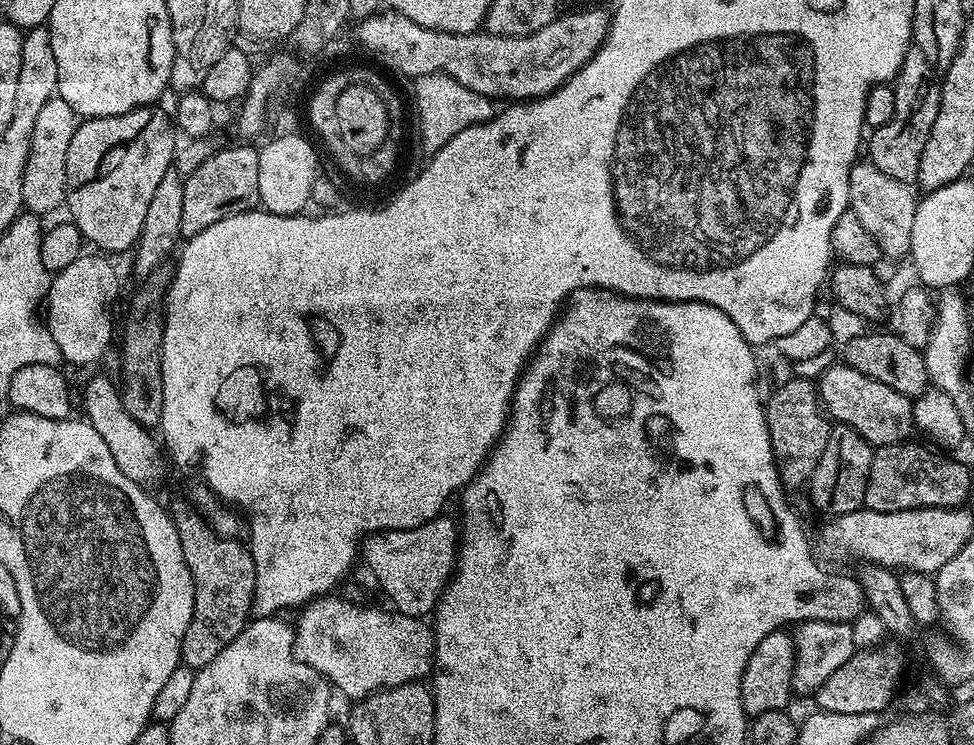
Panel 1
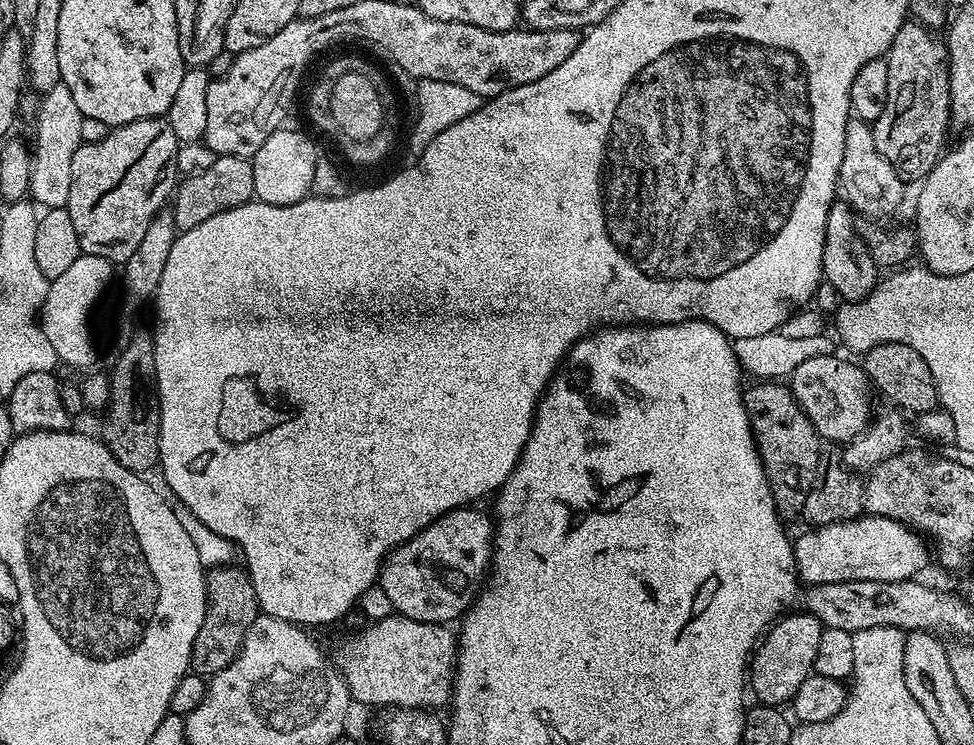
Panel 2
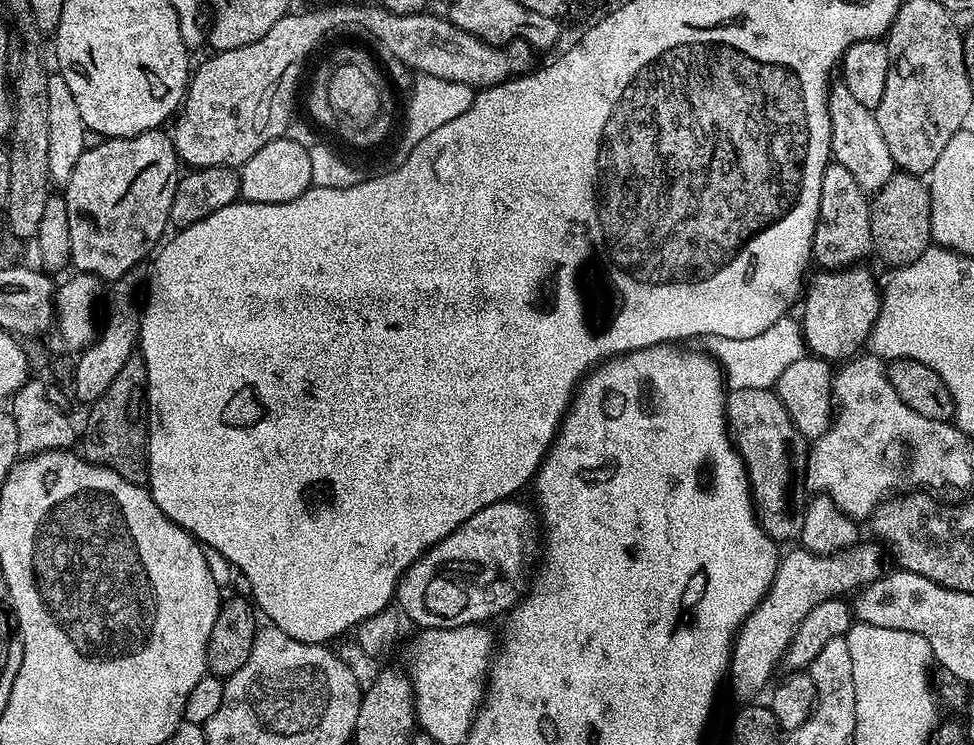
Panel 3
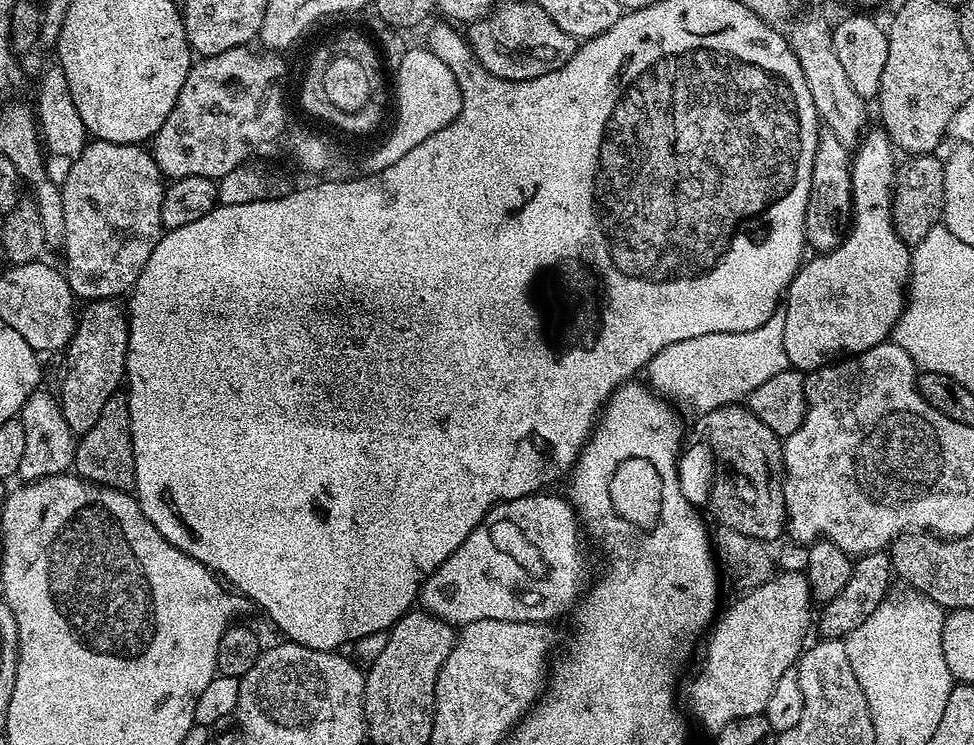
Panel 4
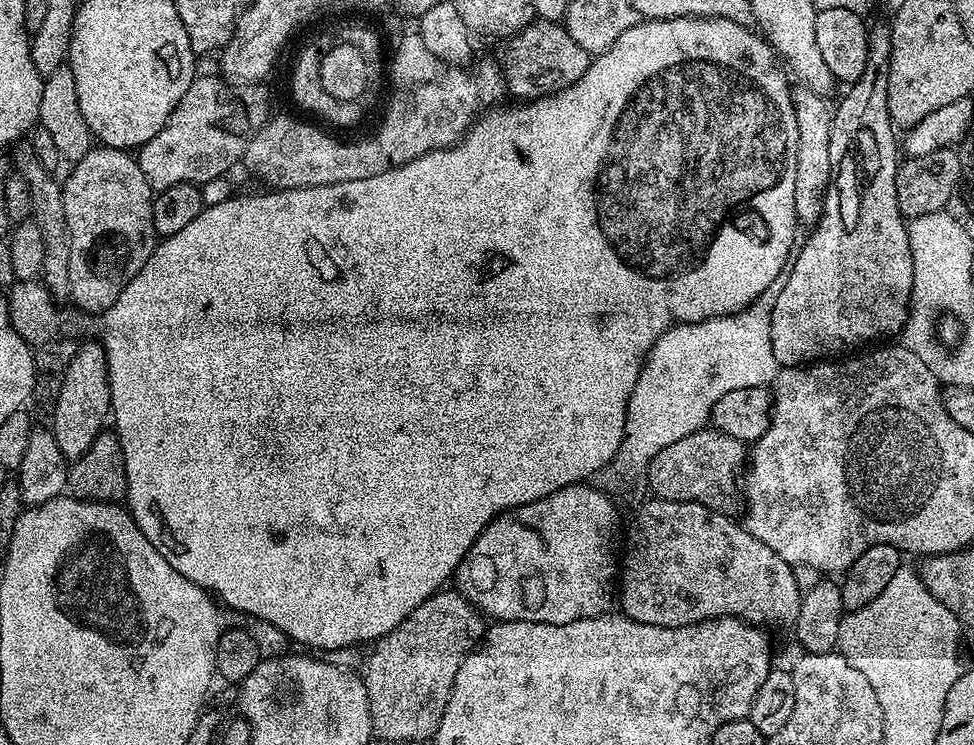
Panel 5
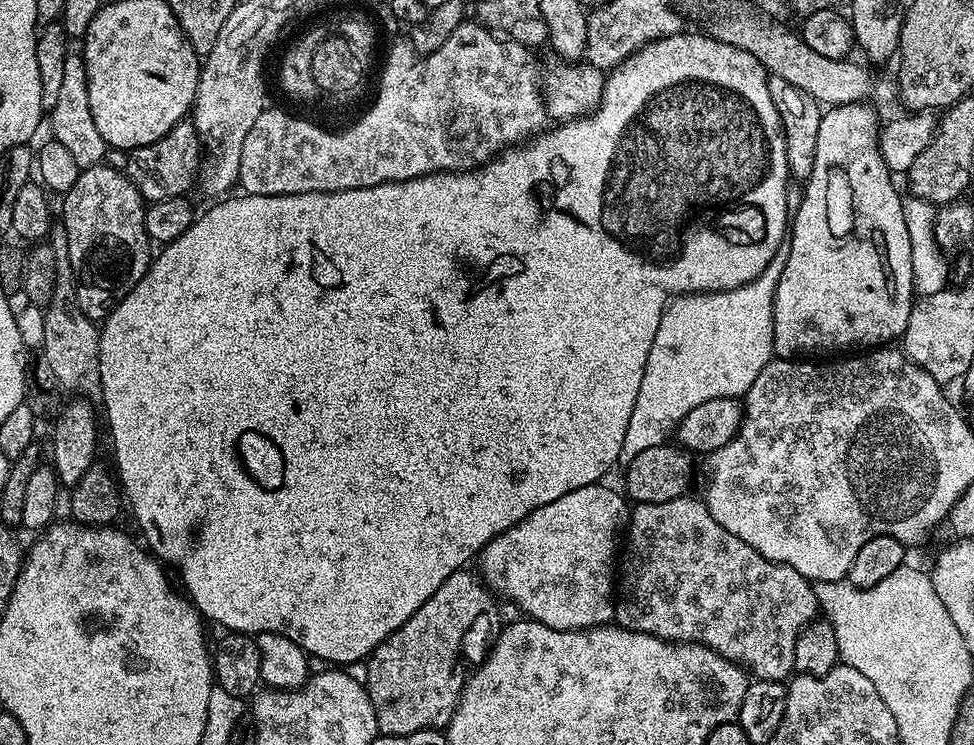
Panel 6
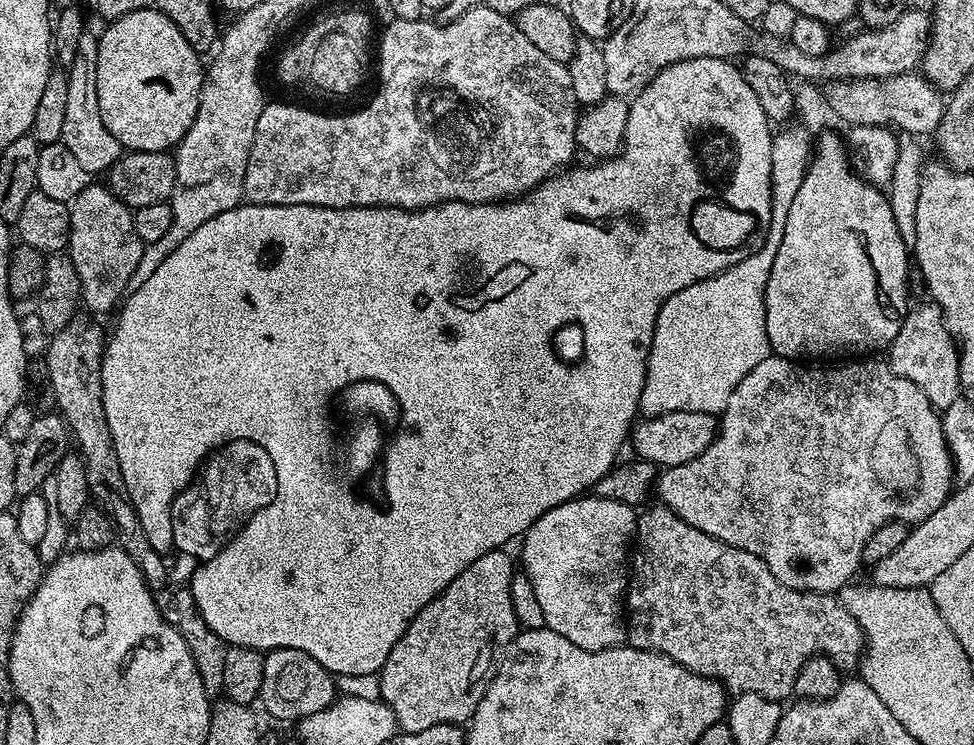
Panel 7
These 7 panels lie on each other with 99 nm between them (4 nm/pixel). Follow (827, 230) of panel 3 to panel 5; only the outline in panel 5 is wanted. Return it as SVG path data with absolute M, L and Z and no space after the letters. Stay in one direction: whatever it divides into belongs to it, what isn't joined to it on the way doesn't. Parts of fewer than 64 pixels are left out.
M799 86L792 88L794 118L798 118L798 166L794 174L794 210L801 225L815 226L824 209L824 196L832 183L832 159L830 158L830 126L833 105L814 90Z

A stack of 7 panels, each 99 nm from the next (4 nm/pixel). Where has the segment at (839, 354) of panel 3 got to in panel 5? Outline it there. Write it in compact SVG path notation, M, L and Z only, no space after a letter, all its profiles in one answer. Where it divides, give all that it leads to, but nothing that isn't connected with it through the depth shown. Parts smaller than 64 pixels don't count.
M869 27L868 30L868 57L866 58L866 70L862 70L862 78L858 78L847 89L848 92L840 100L840 105L835 105L830 126L830 158L832 159L832 183L828 185L828 193L824 196L824 209L820 220L811 229L808 241L799 245L782 283L780 292L775 293L776 301L772 311L770 322L770 346L774 350L774 358L780 368L795 368L813 362L824 362L829 358L836 358L839 352L852 348L855 344L868 344L884 342L887 336L903 333L904 323L908 320L908 309L912 299L912 255L910 254L910 242L908 241L908 224L906 217L900 213L898 206L898 194L896 193L896 148L898 152L897 129L890 118L888 109L888 75L890 74L890 54L892 53L892 33L887 27Z

